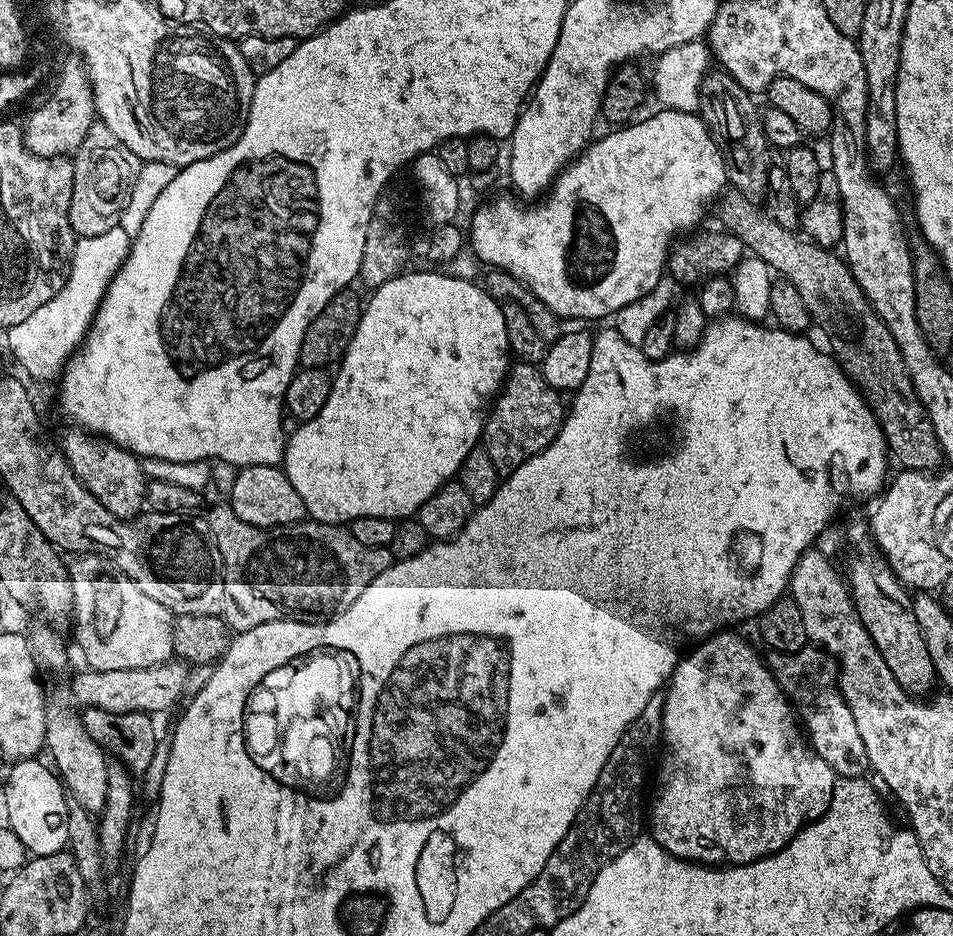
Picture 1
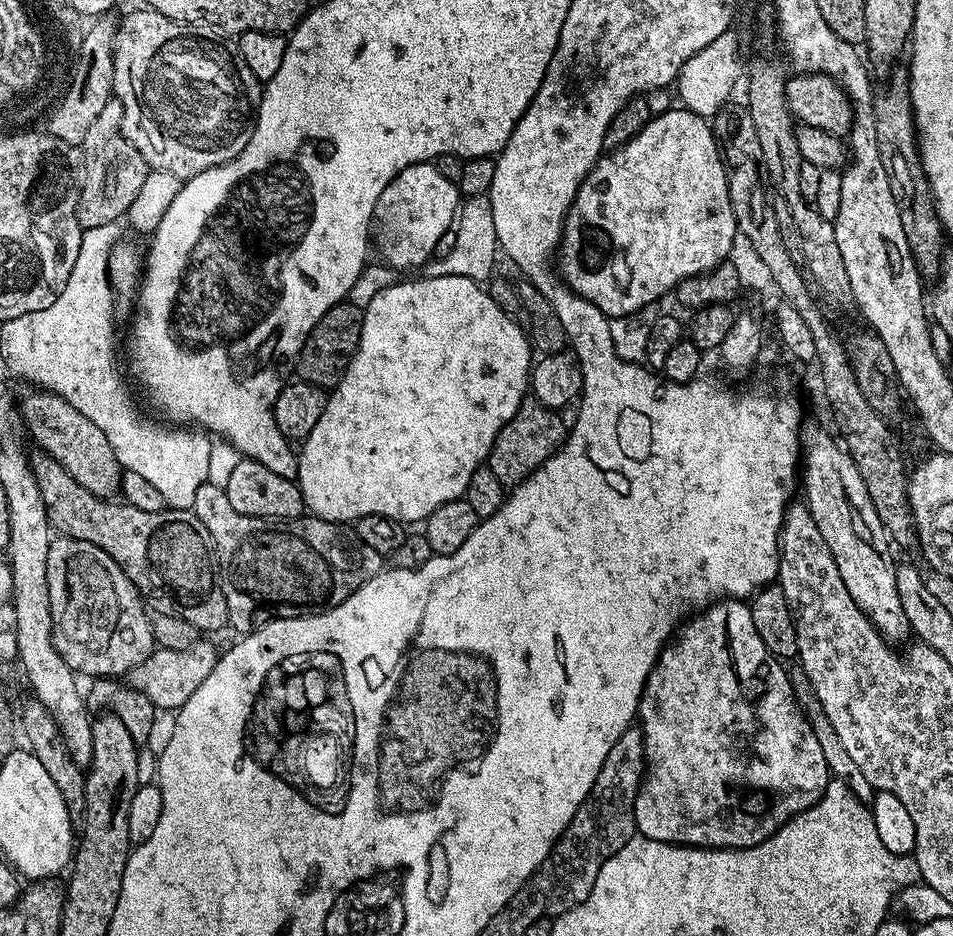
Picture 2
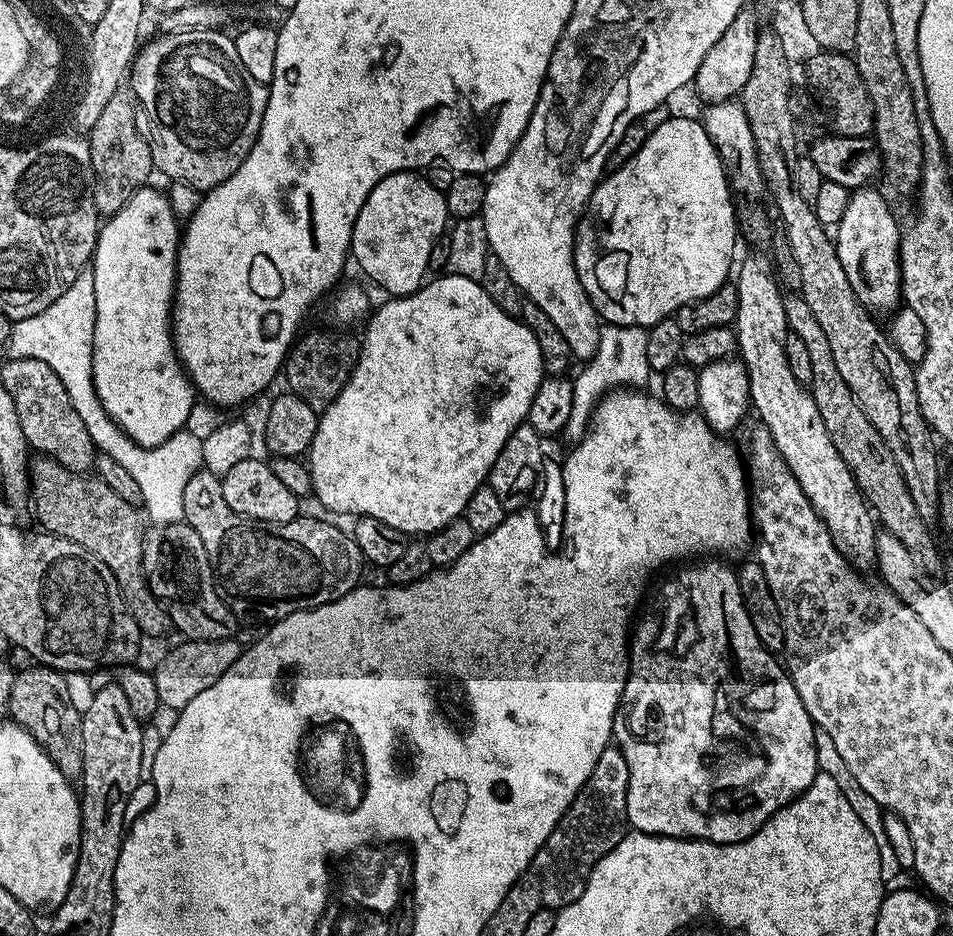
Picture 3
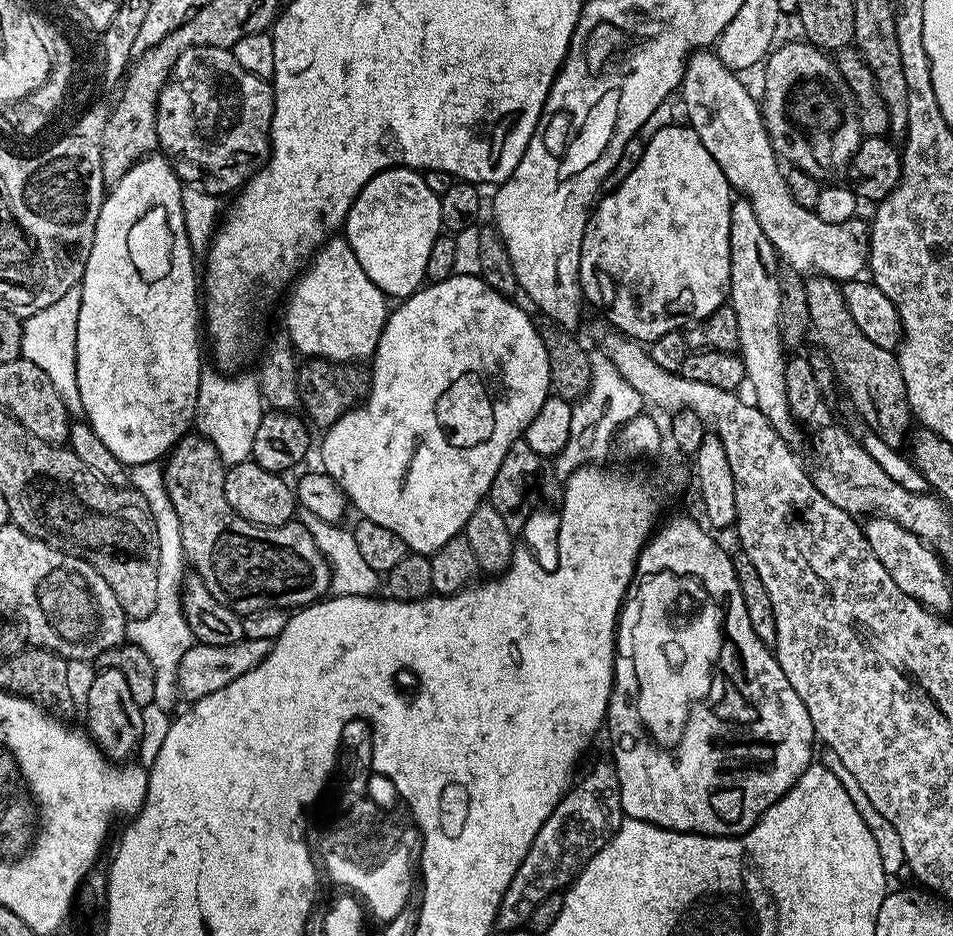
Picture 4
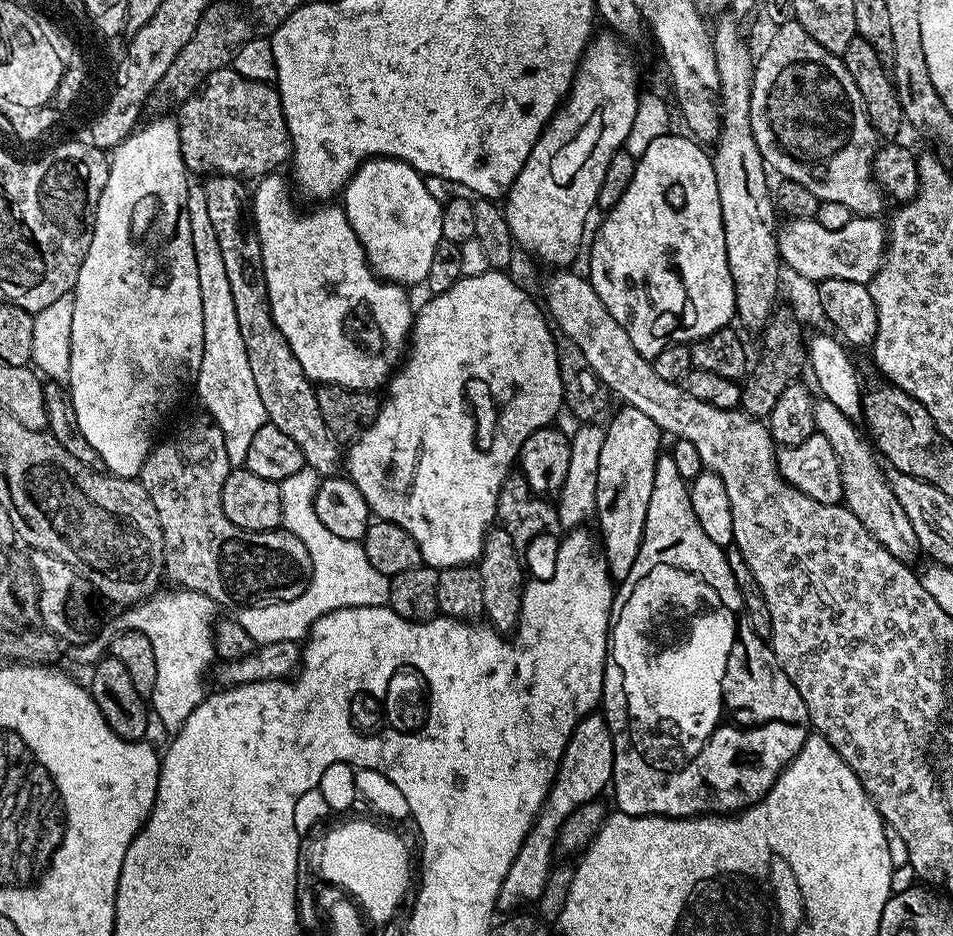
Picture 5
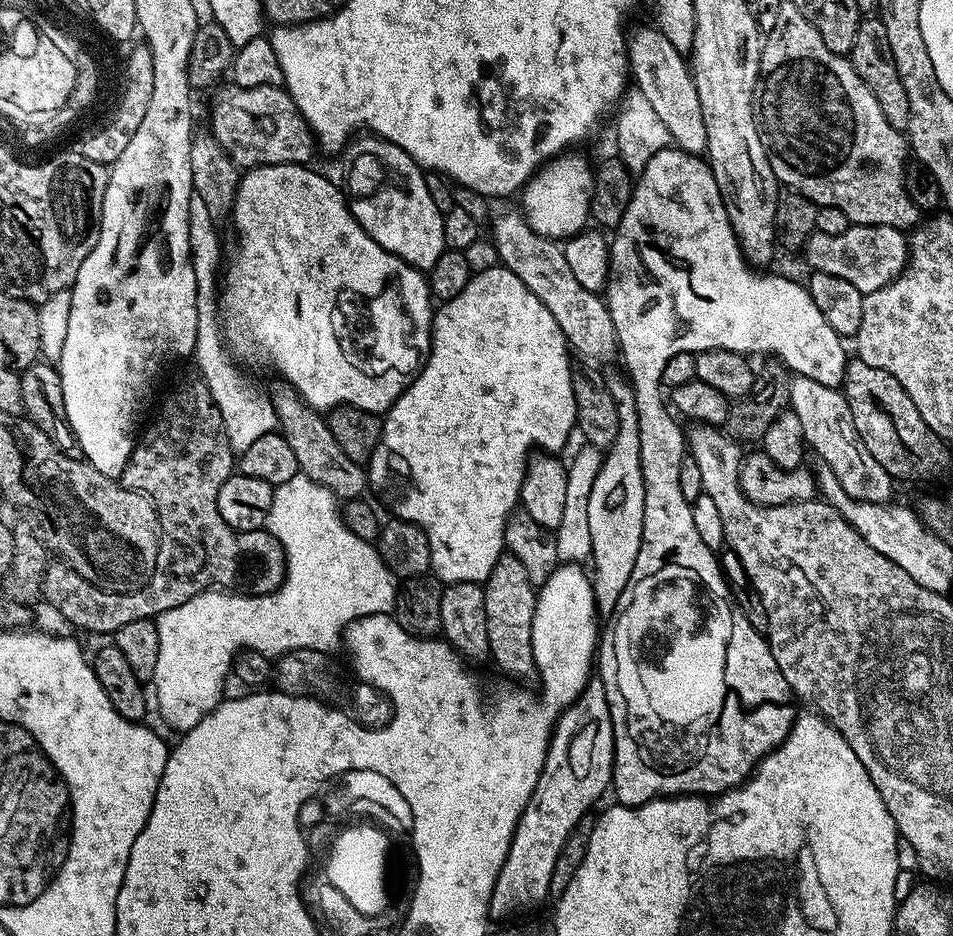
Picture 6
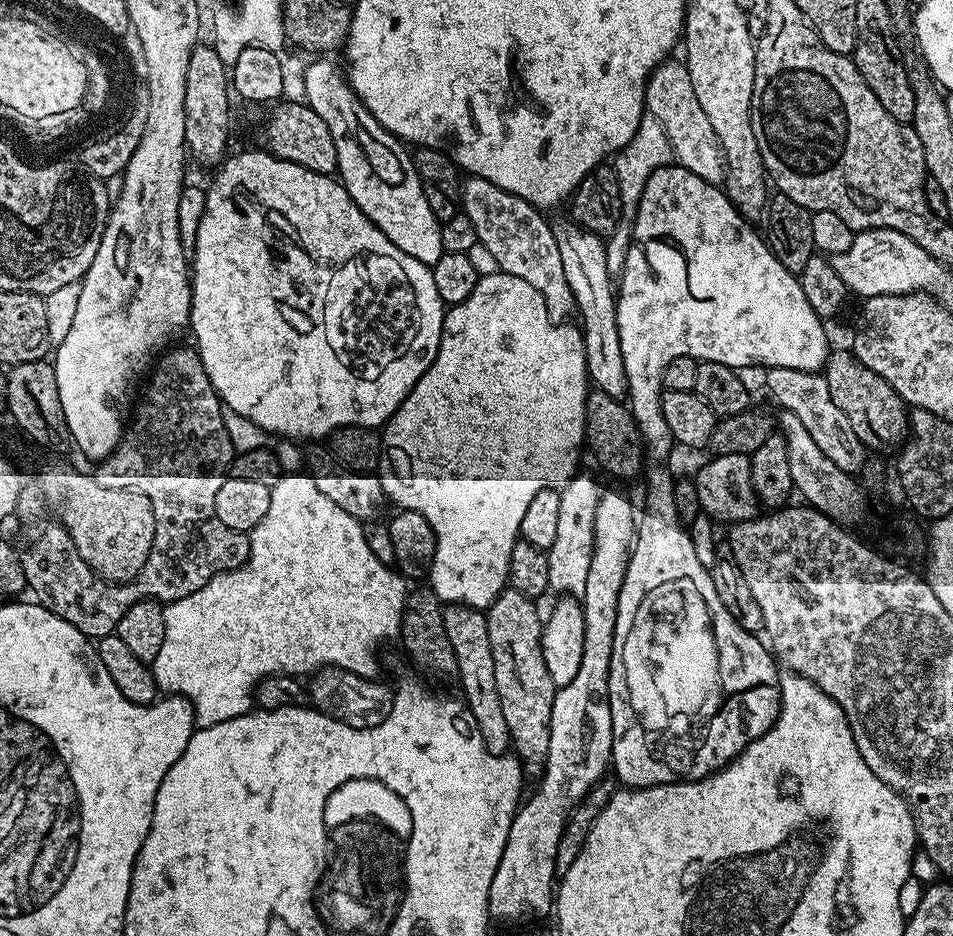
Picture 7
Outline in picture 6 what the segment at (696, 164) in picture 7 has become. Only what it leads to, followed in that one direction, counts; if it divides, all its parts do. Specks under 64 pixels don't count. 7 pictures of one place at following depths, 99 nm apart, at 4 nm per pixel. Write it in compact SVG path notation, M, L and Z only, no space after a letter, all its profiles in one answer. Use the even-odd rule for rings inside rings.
M649 26L649 28L636 28L629 31L626 36L626 47L628 50L628 66L634 87L642 90L650 101L650 107L662 118L666 130L670 130L672 144L681 148L683 152L703 153L708 146L706 138L706 122L702 122L702 102L698 102L698 90L692 77L692 70L685 53L672 45L670 38L662 34L659 28Z

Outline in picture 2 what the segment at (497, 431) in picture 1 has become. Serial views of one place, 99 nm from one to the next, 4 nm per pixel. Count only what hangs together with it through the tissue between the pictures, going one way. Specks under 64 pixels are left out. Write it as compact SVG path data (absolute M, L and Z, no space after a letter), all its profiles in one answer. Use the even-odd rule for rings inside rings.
M528 402L518 409L510 422L506 422L506 426L500 428L486 465L499 482L504 484L505 489L515 488L527 476L534 474L534 470L538 470L538 466L545 464L555 452L559 452L566 435L566 420L564 424L560 416L563 415L559 411Z

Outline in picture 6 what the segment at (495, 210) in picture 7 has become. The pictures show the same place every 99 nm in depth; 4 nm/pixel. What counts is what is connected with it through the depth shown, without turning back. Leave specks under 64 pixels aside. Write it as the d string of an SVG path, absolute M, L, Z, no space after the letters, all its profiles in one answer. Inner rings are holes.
M523 211L500 212L491 217L492 233L490 239L496 246L496 255L503 267L510 269L554 314L554 322L568 340L568 347L573 353L585 356L588 360L608 360L618 352L614 322L608 313L608 305L597 293L586 290L574 278L563 247L557 241L535 232L526 222Z

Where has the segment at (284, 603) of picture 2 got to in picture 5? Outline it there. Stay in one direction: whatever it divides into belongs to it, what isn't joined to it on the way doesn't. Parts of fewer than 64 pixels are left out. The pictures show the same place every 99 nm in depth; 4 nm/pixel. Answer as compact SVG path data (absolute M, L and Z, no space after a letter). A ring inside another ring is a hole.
M200 414L197 420L178 429L169 440L162 440L148 453L138 479L146 494L150 494L154 510L158 510L158 522L164 535L167 579L181 584L184 587L181 589L189 593L209 596L217 606L232 603L248 606L253 602L293 600L301 596L312 576L312 559L306 546L302 546L302 538L286 530L247 532L226 518L222 510L222 486L229 467L226 438L222 438L222 430L218 430L211 416Z

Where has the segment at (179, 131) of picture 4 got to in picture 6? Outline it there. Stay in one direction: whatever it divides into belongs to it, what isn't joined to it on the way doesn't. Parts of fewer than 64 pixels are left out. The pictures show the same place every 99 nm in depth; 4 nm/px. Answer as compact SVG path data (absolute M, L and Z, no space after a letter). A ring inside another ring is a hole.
M227 86L212 100L210 134L228 152L233 164L241 170L261 168L271 164L311 165L318 145L303 114L283 87L254 86L238 88Z

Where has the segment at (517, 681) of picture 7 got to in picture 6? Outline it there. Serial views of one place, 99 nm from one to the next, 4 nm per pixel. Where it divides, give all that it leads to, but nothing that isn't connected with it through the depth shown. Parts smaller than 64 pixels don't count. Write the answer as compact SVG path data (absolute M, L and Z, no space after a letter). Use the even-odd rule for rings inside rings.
M502 554L494 562L488 579L483 585L486 598L486 634L490 660L502 671L516 680L533 679L536 676L536 659L532 653L532 623L536 609L537 585L533 584L530 574L518 558Z

